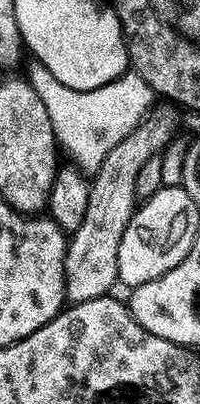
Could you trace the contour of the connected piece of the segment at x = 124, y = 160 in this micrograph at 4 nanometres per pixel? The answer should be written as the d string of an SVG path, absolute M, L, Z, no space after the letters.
M154 108L141 125L135 127L121 143L111 147L111 151L107 151L107 159L103 159L97 172L92 174L83 223L71 233L65 250L65 295L70 302L106 296L112 290L109 288L118 284L119 243L138 204L135 179L143 163L160 154L176 134L173 132L177 129L177 117L172 113L174 110L169 109Z

